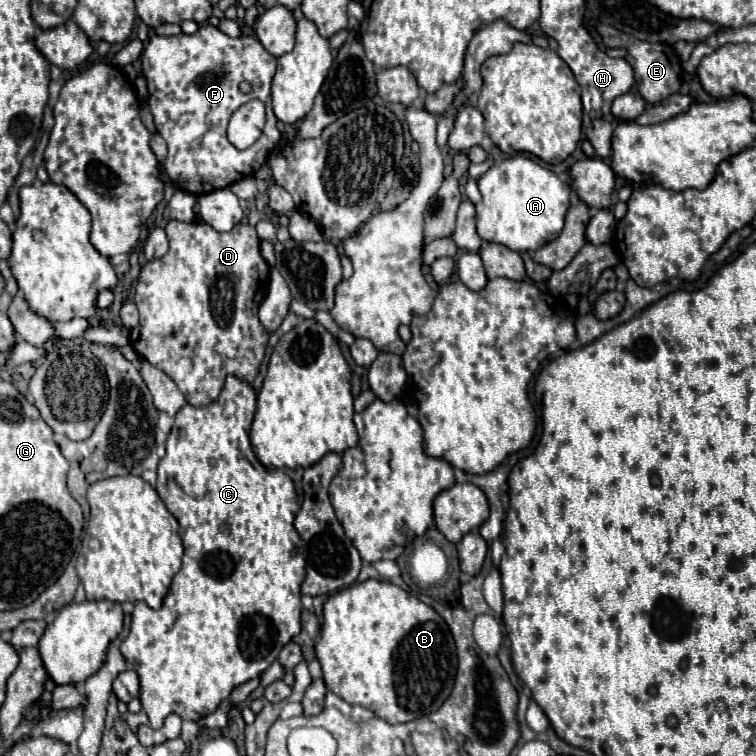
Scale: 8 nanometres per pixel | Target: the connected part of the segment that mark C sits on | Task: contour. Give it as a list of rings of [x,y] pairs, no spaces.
[[[227,376],[225,386],[219,394],[219,398],[203,408],[193,408],[191,404],[185,404],[177,416],[175,416],[175,426],[171,428],[171,434],[167,438],[167,454],[158,464],[157,472],[153,470],[145,470],[143,478],[151,484],[155,484],[155,480],[162,486],[157,488],[160,498],[165,502],[167,510],[177,518],[179,522],[179,534],[183,538],[183,546],[185,546],[185,554],[183,554],[183,566],[181,570],[175,574],[173,582],[171,582],[171,594],[175,596],[175,604],[169,604],[169,594],[163,600],[163,606],[159,610],[149,608],[145,602],[135,602],[135,610],[133,610],[133,624],[131,624],[131,634],[123,640],[121,644],[121,654],[123,658],[135,668],[135,672],[139,674],[139,682],[141,682],[141,690],[139,690],[139,700],[141,706],[145,710],[145,714],[149,716],[149,724],[151,728],[161,728],[163,720],[169,714],[177,714],[181,716],[181,720],[199,720],[207,714],[211,714],[221,700],[225,700],[231,690],[251,678],[257,678],[261,672],[265,672],[275,660],[279,650],[301,632],[301,582],[305,578],[305,556],[301,556],[301,548],[303,548],[303,540],[297,534],[297,530],[293,528],[293,518],[295,512],[299,510],[299,498],[295,490],[293,480],[289,478],[289,474],[285,470],[269,470],[265,468],[253,454],[251,442],[249,442],[249,428],[253,422],[253,414],[255,414],[255,392],[249,384],[241,382],[235,376]]]

